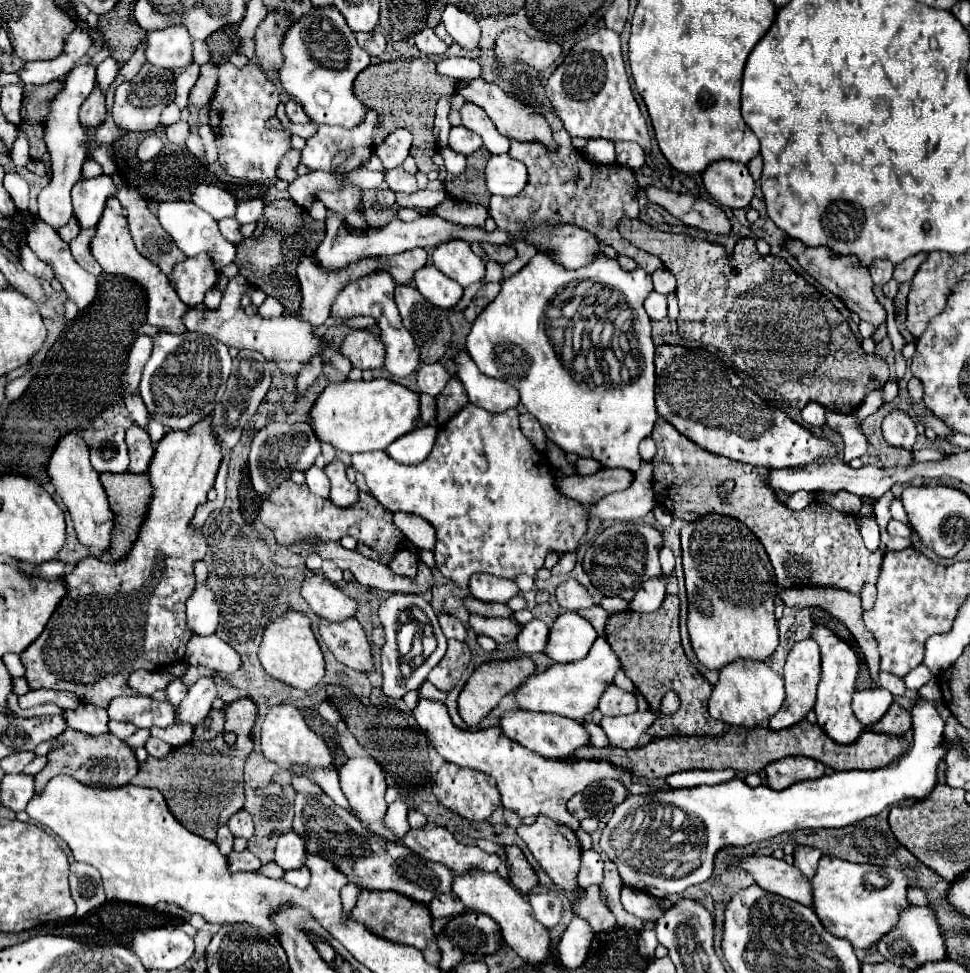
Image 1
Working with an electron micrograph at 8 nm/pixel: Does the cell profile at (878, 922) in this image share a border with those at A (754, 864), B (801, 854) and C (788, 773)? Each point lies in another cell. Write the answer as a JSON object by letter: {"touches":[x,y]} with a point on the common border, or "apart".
{"A":{"touches":[811,891]},"B":{"touches":[816,868]},"C":"apart"}

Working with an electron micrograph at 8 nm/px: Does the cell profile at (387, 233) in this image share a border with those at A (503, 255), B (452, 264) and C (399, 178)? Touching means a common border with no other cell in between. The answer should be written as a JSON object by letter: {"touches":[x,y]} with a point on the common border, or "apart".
{"A":{"touches":[495,243]},"B":{"touches":[454,238]},"C":"apart"}

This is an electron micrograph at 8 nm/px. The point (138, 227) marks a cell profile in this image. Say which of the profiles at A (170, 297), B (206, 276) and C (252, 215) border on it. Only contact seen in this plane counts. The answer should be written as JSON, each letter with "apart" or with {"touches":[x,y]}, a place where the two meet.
{"A":{"touches":[134,242]},"B":{"touches":[174,266]},"C":"apart"}

